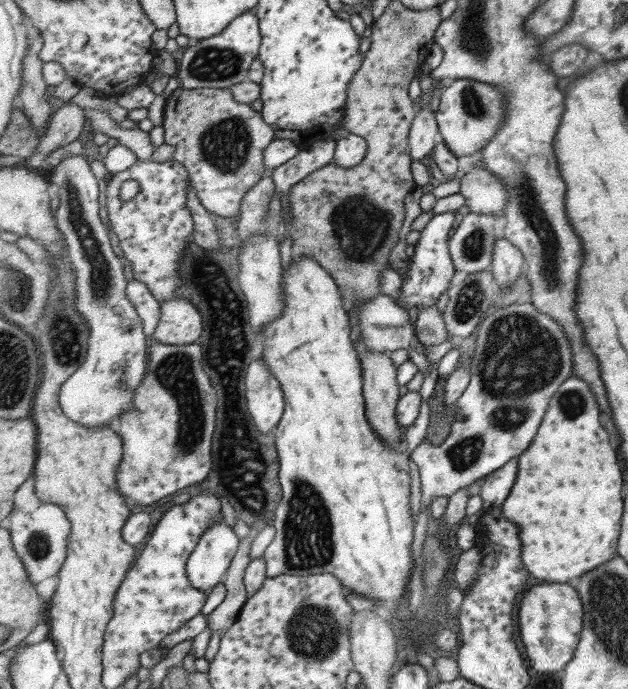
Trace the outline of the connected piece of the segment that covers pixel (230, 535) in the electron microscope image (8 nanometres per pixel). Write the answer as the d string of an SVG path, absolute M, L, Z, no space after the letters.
M223 520L215 522L199 541L198 547L191 553L189 562L187 563L187 574L189 574L191 584L199 590L203 590L207 597L217 584L221 584L226 578L227 571L230 570L231 563L234 562L235 555L239 550L241 542L237 538L237 534L233 532L231 526L226 526Z

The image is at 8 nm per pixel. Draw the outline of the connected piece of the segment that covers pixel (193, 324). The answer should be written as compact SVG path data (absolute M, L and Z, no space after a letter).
M175 298L162 303L161 320L153 337L163 344L186 345L197 342L203 330L199 308L189 300Z

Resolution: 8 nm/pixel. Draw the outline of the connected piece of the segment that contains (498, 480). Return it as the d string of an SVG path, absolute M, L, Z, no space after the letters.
M513 459L505 467L487 475L480 486L479 496L482 498L482 508L502 507L505 499L511 494L517 482L520 460Z

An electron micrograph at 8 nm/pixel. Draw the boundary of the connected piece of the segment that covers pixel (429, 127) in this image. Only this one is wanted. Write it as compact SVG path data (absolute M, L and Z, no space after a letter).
M421 108L411 127L410 154L414 160L427 162L439 144L441 132L433 108Z

